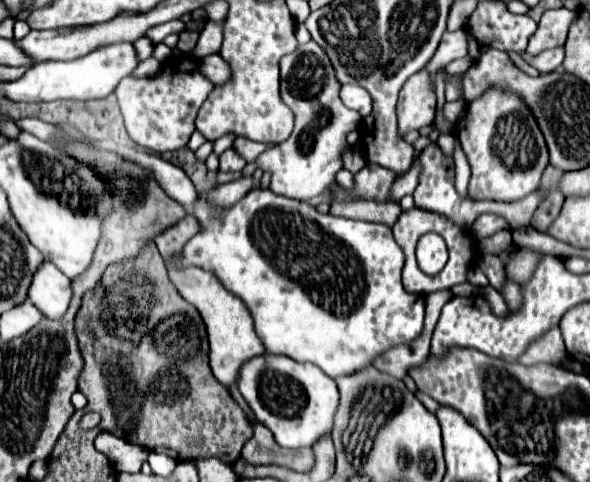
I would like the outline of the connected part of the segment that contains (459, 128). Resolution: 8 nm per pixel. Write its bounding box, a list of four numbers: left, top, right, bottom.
[455,87,549,201]

